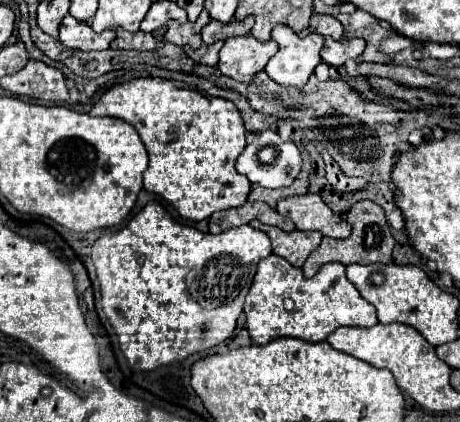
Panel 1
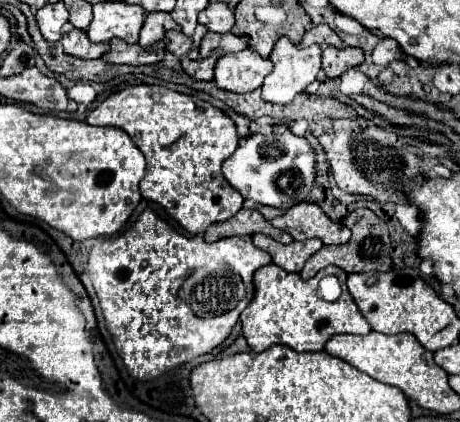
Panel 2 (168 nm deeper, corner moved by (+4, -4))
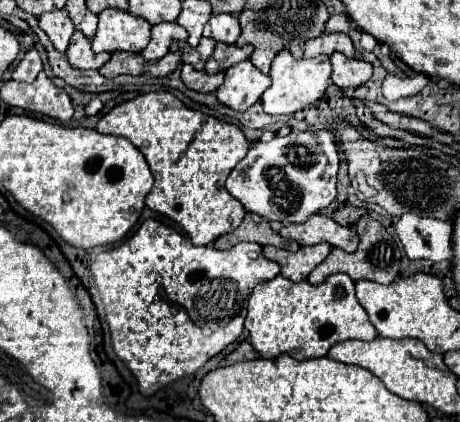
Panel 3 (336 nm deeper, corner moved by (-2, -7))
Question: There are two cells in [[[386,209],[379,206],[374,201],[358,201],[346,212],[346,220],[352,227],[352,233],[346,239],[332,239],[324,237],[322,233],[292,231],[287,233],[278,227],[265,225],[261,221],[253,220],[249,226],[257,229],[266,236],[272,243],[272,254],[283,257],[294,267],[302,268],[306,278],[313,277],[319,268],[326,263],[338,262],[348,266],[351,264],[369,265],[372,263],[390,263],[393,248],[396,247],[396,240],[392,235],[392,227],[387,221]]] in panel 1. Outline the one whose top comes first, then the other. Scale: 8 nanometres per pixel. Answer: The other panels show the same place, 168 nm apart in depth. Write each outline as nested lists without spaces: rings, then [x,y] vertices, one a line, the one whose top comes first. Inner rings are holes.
[[[358,201],[346,212],[346,220],[352,227],[352,233],[346,239],[332,239],[324,237],[318,249],[315,249],[305,260],[303,274],[306,278],[313,277],[319,268],[326,263],[338,262],[348,266],[351,264],[369,265],[372,263],[390,263],[396,240],[392,235],[392,227],[387,221],[386,209],[374,201]]]
[[[253,220],[248,224],[253,229],[257,229],[269,236],[272,243],[272,254],[283,257],[291,265],[299,268],[303,268],[309,254],[318,249],[324,236],[318,232],[299,230],[287,233],[278,227],[265,225],[258,220]]]

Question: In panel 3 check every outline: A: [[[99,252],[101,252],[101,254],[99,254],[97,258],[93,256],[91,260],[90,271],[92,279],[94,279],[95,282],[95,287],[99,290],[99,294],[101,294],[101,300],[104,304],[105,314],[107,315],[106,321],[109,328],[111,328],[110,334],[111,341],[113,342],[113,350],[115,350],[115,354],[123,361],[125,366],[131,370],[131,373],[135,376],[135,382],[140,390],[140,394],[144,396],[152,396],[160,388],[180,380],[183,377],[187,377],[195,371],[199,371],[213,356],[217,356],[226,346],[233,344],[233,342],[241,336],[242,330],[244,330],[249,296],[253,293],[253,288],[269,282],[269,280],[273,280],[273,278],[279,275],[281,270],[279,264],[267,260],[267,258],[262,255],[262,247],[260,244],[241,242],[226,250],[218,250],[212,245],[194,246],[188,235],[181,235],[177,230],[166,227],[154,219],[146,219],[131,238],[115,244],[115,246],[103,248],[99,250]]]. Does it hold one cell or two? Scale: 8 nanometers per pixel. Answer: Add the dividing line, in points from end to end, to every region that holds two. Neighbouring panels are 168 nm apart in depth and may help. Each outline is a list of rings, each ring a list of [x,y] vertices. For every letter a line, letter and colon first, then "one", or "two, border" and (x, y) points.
A: one

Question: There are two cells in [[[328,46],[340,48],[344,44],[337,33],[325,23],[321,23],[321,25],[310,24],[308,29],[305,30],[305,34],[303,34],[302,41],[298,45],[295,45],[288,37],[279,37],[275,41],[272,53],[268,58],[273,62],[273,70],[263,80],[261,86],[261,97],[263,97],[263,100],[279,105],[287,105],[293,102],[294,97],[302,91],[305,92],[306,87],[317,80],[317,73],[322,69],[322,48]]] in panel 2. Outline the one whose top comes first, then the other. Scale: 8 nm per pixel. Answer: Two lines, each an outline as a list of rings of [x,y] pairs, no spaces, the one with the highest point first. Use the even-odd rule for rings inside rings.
[[[321,23],[321,25],[310,24],[308,29],[305,30],[302,41],[298,43],[298,46],[304,48],[313,44],[317,44],[321,46],[321,48],[328,46],[340,48],[344,46],[342,39],[325,23]]]
[[[282,36],[275,41],[272,53],[268,59],[273,62],[273,70],[268,73],[262,83],[261,97],[268,103],[287,105],[293,102],[302,91],[313,81],[317,80],[317,73],[322,69],[321,65],[322,48],[317,44],[301,48],[295,45],[288,37]]]

